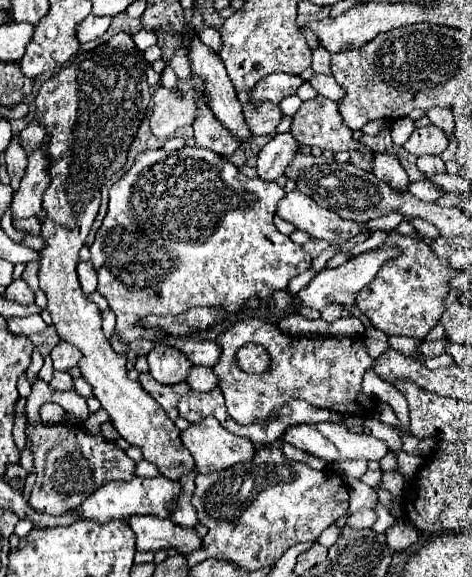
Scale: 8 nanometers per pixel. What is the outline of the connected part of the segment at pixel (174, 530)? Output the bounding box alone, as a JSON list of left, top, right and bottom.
[126,516,202,556]

